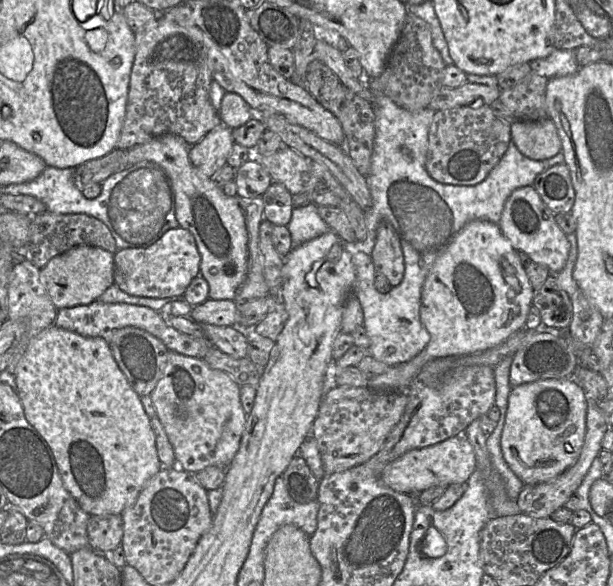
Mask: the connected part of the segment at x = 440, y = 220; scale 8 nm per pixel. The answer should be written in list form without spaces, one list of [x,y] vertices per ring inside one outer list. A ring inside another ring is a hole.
[[[374,91],[373,109],[375,113],[375,139],[374,139],[373,152],[371,156],[370,172],[366,176],[368,187],[371,193],[372,205],[369,209],[365,210],[364,212],[365,224],[367,228],[367,239],[365,242],[362,243],[362,248],[352,253],[352,263],[354,265],[355,273],[356,273],[356,280],[355,280],[355,284],[353,287],[353,294],[358,298],[362,306],[362,309],[363,309],[363,313],[364,313],[363,325],[370,339],[370,347],[369,347],[368,353],[376,360],[388,365],[389,367],[393,367],[395,365],[408,362],[411,359],[418,356],[430,342],[431,336],[429,332],[427,331],[427,329],[423,326],[421,319],[420,319],[421,292],[422,292],[422,287],[426,279],[426,276],[433,262],[437,258],[437,256],[444,251],[447,245],[453,240],[453,238],[461,231],[461,229],[468,222],[472,220],[482,219],[482,220],[487,220],[487,221],[490,221],[490,222],[493,222],[499,225],[501,215],[504,209],[504,205],[507,199],[509,198],[509,196],[512,194],[512,192],[520,187],[531,186],[531,185],[533,186],[536,177],[548,168],[545,168],[545,165],[543,164],[543,160],[542,161],[532,160],[524,156],[518,150],[515,143],[513,141],[510,141],[508,149],[503,155],[503,157],[500,159],[498,164],[490,171],[488,176],[482,182],[476,185],[452,185],[452,184],[440,183],[436,181],[435,179],[433,179],[429,175],[426,169],[426,155],[428,151],[429,129],[430,129],[430,125],[432,123],[433,117],[436,111],[430,108],[425,108],[420,111],[406,110],[398,106],[395,102],[393,102],[389,97],[387,97],[381,91]],[[382,221],[389,222],[394,227],[396,232],[398,233],[400,242],[401,242],[402,251],[403,251],[404,265],[405,265],[404,276],[403,276],[401,283],[397,286],[392,287],[391,290],[385,294],[379,293],[374,286],[376,270],[375,270],[372,258],[370,256],[374,242],[376,240],[377,228]]]

